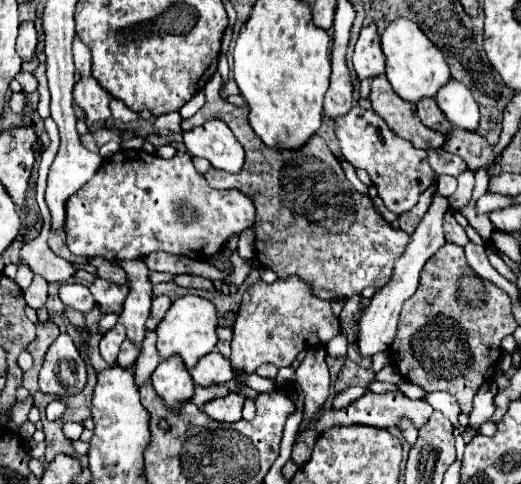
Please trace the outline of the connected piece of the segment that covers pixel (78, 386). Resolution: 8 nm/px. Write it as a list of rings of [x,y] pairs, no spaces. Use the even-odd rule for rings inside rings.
[[[61,333],[47,349],[41,373],[39,389],[49,395],[69,397],[81,393],[87,381],[85,363],[67,333]]]

